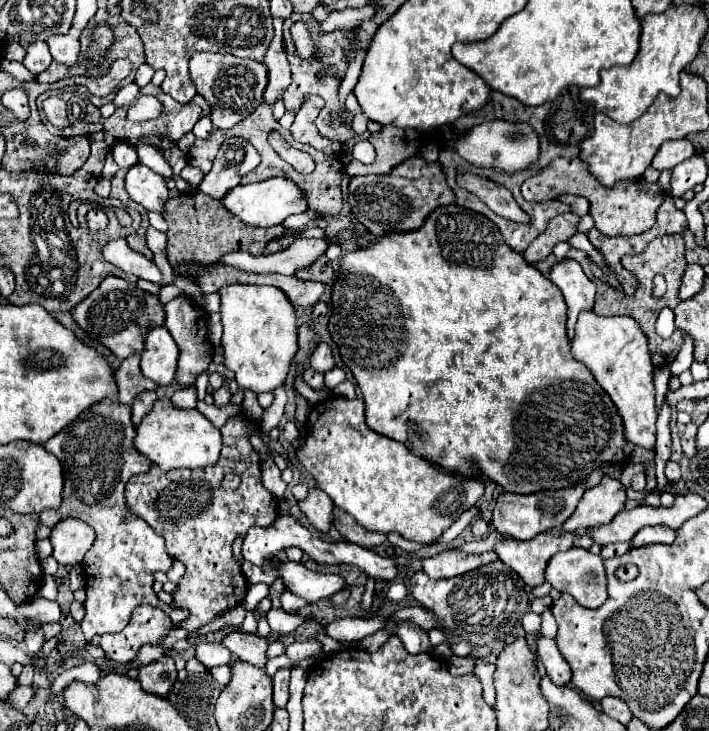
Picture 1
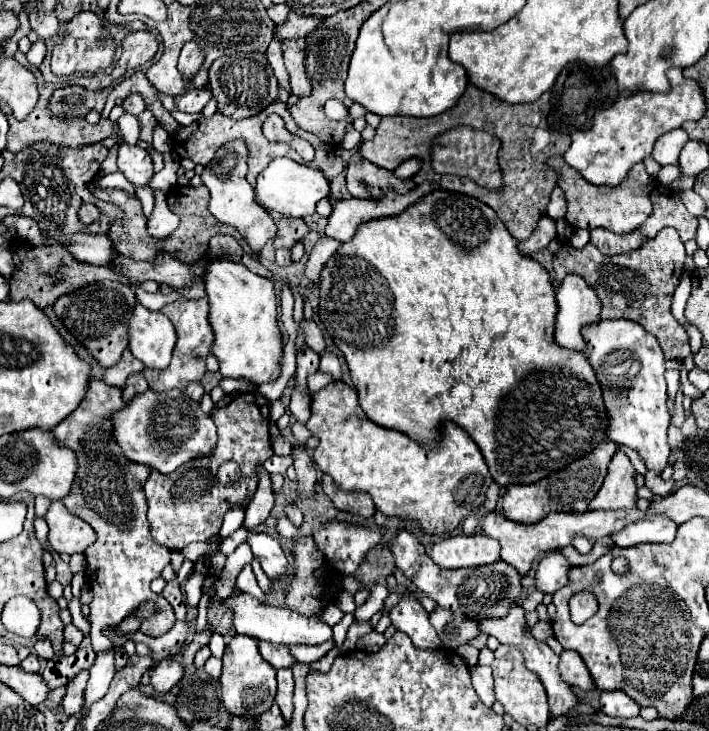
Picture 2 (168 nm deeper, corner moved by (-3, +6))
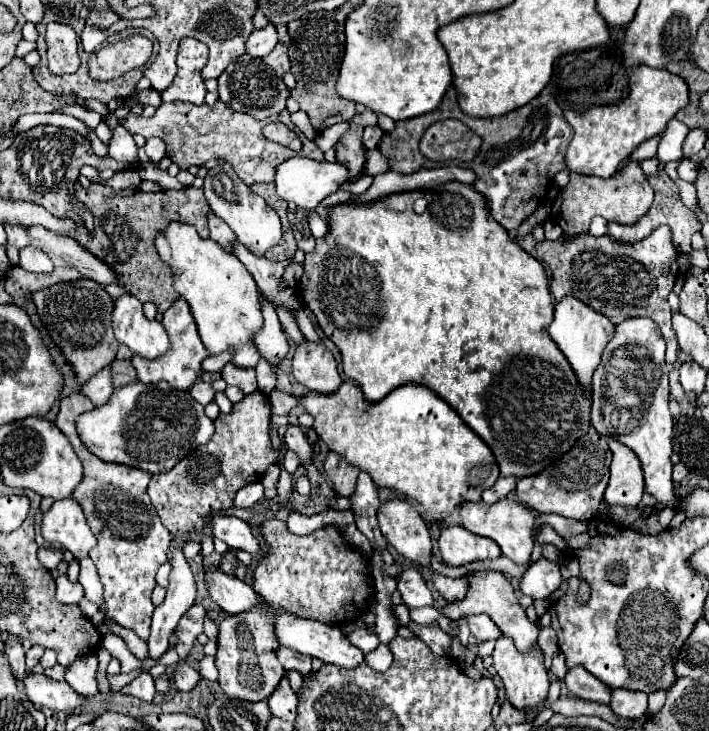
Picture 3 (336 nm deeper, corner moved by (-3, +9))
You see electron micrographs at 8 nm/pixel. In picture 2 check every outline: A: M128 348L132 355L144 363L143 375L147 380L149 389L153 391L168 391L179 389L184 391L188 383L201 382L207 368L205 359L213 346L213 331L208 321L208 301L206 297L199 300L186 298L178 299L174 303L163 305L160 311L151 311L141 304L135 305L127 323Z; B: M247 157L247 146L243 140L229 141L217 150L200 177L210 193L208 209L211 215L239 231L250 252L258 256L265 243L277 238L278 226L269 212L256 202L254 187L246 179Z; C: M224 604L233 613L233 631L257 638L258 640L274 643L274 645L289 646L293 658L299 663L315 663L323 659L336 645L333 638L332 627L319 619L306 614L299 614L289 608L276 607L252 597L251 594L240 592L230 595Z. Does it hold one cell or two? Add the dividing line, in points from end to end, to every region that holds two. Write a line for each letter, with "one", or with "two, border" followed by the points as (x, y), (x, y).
A: two, border (160, 312), (174, 326), (177, 338), (171, 358), (165, 368), (144, 367)
B: one
C: two, border (331, 640), (314, 645), (293, 644), (289, 646)

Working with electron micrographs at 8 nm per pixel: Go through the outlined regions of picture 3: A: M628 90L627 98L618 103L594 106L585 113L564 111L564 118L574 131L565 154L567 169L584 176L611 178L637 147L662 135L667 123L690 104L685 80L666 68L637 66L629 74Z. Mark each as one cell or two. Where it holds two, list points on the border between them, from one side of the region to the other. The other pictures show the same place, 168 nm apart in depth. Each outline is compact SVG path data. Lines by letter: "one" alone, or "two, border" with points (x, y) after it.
A: one

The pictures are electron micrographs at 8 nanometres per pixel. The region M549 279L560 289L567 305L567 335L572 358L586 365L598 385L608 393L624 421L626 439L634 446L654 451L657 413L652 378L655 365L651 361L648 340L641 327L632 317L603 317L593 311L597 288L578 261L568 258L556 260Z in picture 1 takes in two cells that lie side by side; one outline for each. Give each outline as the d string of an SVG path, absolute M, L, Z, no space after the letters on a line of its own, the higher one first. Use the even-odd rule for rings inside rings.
M568 258L556 260L549 279L564 296L568 314L567 335L571 340L575 335L579 313L593 310L596 285L586 276L578 261Z
M584 310L579 313L575 326L575 335L570 340L570 353L579 363L586 365L586 368L592 373L598 385L608 393L618 412L624 421L624 434L626 439L634 446L638 445L647 450L655 450L656 444L656 423L657 413L655 409L654 384L652 381L655 365L651 361L649 353L649 344L638 323L627 316L602 316L597 315L593 310Z

